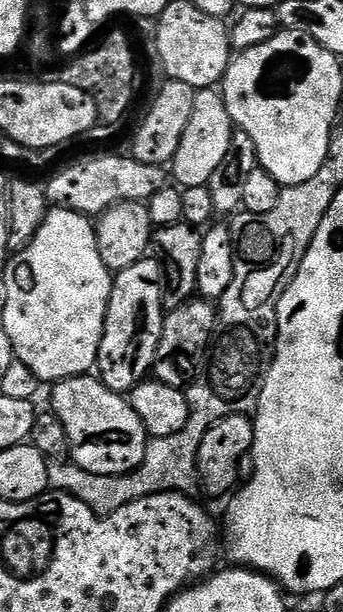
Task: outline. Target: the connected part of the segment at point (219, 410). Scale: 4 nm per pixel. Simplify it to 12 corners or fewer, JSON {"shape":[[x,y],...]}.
{"shape":[[271,358],[206,361],[187,424],[150,438],[132,474],[49,463],[49,484],[99,515],[152,494],[192,495],[203,436],[252,415]]}

